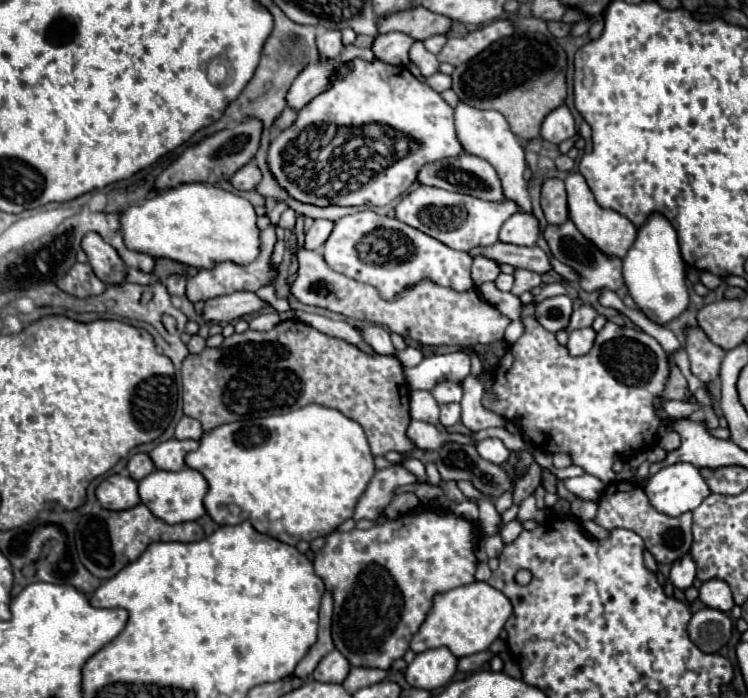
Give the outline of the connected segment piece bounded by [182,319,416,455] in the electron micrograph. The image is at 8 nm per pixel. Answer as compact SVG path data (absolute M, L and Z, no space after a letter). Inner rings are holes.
M298 319L280 321L274 329L262 333L254 329L234 333L226 337L220 347L206 347L198 355L188 355L182 363L182 375L184 413L202 421L204 433L240 419L278 415L316 403L338 409L346 417L358 421L368 437L372 455L386 455L388 451L408 453L416 449L416 445L406 435L406 427L410 425L410 387L404 379L402 363L394 355L368 355L360 347L338 337L328 337Z

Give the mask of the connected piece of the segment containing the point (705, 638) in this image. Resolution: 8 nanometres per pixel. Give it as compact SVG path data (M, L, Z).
M704 607L692 615L688 635L700 651L718 653L732 637L732 621L726 613Z

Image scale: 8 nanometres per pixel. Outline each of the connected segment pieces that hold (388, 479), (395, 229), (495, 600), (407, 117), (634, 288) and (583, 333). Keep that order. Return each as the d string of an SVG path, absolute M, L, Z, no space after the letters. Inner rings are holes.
M394 465L394 467L388 467L388 469L376 471L368 489L360 497L352 519L354 521L360 521L360 519L376 521L378 511L382 511L390 503L394 489L400 487L400 485L410 485L414 481L416 481L416 477L410 471L406 471L402 465Z
M360 211L338 219L332 235L324 243L322 257L330 269L350 279L376 287L380 295L384 295L382 299L386 301L394 301L404 289L410 289L412 285L424 279L436 285L450 287L458 293L474 289L474 281L470 275L470 267L472 267L470 253L450 249L442 241L406 223L400 223L394 217L382 217L374 211ZM376 233L384 233L384 235L376 237Z
M474 581L462 587L450 589L434 597L434 605L426 621L422 623L420 631L412 637L410 649L414 653L422 653L426 649L446 645L456 657L466 657L466 655L486 651L492 645L492 641L500 635L510 615L512 615L510 599L498 589L490 587L488 583Z
M354 59L354 61L358 61L358 65L354 65L354 73L350 73L350 77L346 77L346 81L336 81L336 83L334 83L334 89L330 89L330 91L322 93L322 97L316 97L314 101L310 101L310 105L306 105L306 107L304 107L304 109L298 113L298 119L296 119L296 123L294 123L294 125L290 125L288 129L280 131L280 133L274 137L272 145L270 145L270 151L268 151L268 165L270 165L272 173L274 173L274 177L278 177L278 183L280 183L280 185L282 185L282 187L284 187L284 189L286 189L286 191L288 191L288 193L294 197L294 199L298 199L298 201L302 201L302 203L312 203L312 205L320 205L320 207L324 207L324 205L346 205L346 207L348 207L348 205L388 205L392 199L396 199L398 195L406 193L406 189L408 189L408 187L410 187L410 185L416 181L416 177L418 177L418 171L420 171L420 169L422 169L426 163L432 163L432 161L438 161L438 159L444 159L444 157L456 157L456 155L464 155L464 153L466 153L466 151L464 151L464 147L462 147L462 143L460 143L460 141L458 141L458 137L456 137L456 129L454 129L454 111L452 111L452 107L450 107L450 105L448 105L448 103L446 103L446 101L444 101L444 99L442 99L442 97L440 97L440 95L438 95L434 89L430 89L428 85L422 85L422 83L420 83L420 81L418 81L418 79L416 79L416 77L414 77L414 75L412 75L408 69L404 69L404 67L386 65L386 63L378 61L378 59L374 59L372 63L368 63L368 61L362 61L362 59ZM362 125L364 125L364 127L368 127L370 131L372 131L374 127L378 127L378 125L380 125L380 129L384 129L384 133L386 133L386 135L384 135L384 133L380 133L380 139L382 139L382 143L384 143L386 147L384 147L380 153L378 153L378 151L376 151L376 153L374 153L374 151L368 151L368 153L364 153L364 147L362 147L362 153L358 153L358 151L348 151L348 147L346 147L348 143L346 143L346 141L338 141L338 135L336 135L336 133L338 133L338 129L344 129L344 127L348 127L348 129L356 129L356 127L362 127ZM334 147L340 147L340 153L336 153L336 151L334 151Z
M652 213L644 221L644 225L638 229L638 237L630 251L626 253L624 261L624 281L626 287L636 301L638 309L652 319L658 325L664 325L672 319L676 319L688 305L688 287L686 287L686 275L684 275L684 259L678 247L676 231L670 225L670 221L660 215ZM670 297L670 299L666 299Z
M584 327L584 329L574 329L570 333L570 339L568 339L568 351L572 355L586 355L592 345L594 345L594 337L596 337L596 331L592 327Z

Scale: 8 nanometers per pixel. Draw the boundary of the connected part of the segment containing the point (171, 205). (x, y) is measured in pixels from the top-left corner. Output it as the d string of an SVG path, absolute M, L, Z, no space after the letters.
M184 183L172 189L156 191L142 205L136 205L136 203L128 205L126 209L122 209L120 233L122 233L124 245L132 251L146 253L154 259L162 259L162 257L174 259L198 269L212 269L216 263L222 263L222 261L248 265L260 253L260 239L258 239L260 231L256 227L256 213L250 201L210 183Z

